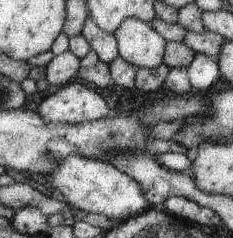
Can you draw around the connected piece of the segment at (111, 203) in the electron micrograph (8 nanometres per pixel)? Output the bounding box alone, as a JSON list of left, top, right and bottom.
[51,155,150,221]

